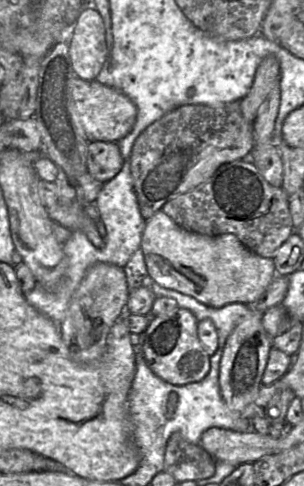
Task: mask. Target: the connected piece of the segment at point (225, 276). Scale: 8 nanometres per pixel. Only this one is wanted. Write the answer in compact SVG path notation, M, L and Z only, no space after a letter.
M162 209L146 222L140 249L153 281L214 308L231 303L251 305L276 275L272 258L250 251L235 235L211 237L188 231L177 225Z

